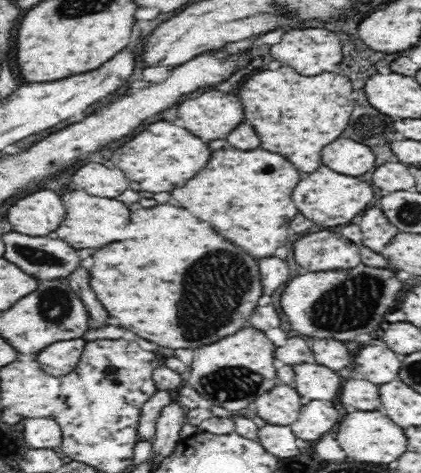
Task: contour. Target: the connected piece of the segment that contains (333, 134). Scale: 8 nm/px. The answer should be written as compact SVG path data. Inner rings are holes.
M280 67L277 71L267 69L257 75L253 75L241 89L239 89L239 99L245 109L245 121L249 121L257 135L261 137L261 147L273 153L279 153L287 157L299 171L313 173L321 165L321 149L335 141L343 129L347 127L351 117L351 109L339 109L337 101L345 101L347 93L351 93L349 79L345 75L337 73L321 73L317 77L303 77L295 73L292 67Z

